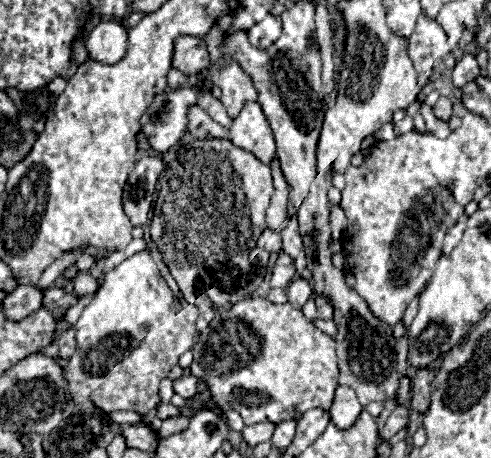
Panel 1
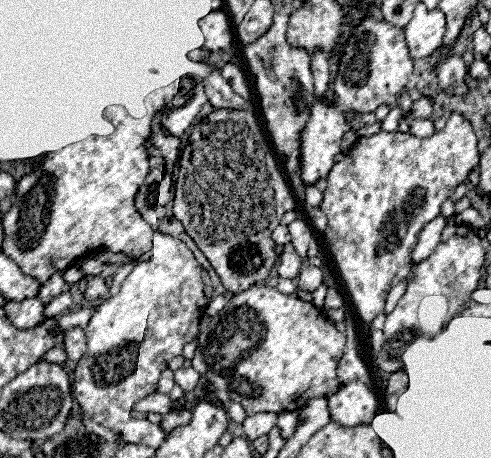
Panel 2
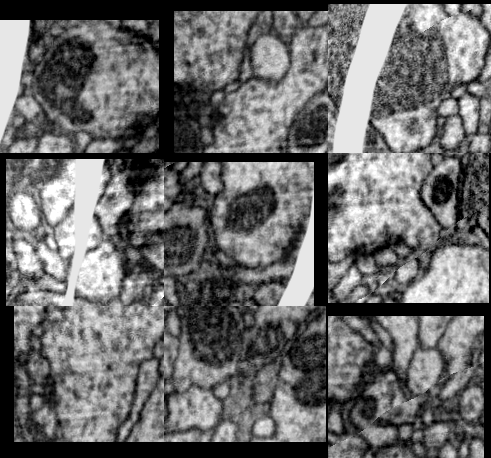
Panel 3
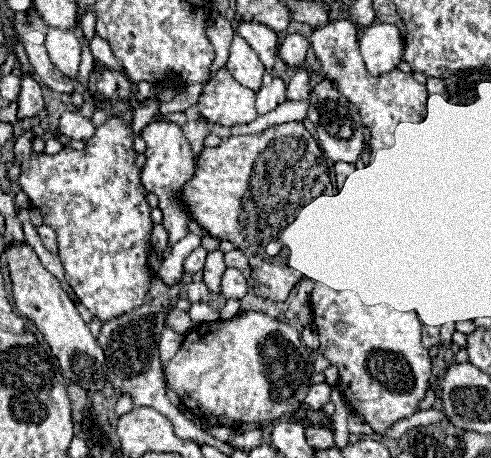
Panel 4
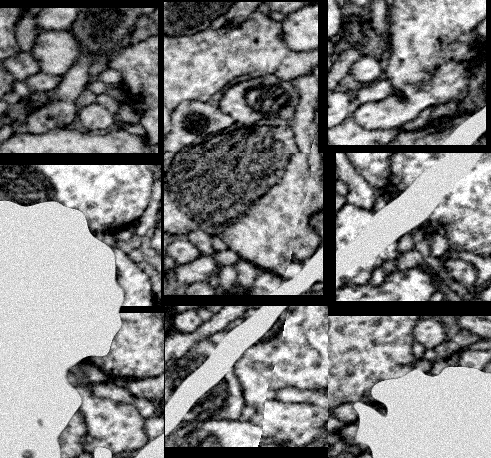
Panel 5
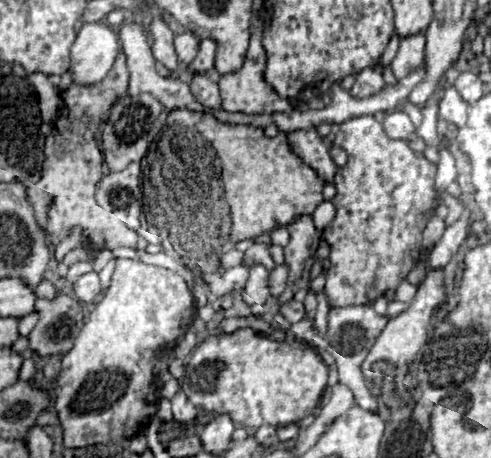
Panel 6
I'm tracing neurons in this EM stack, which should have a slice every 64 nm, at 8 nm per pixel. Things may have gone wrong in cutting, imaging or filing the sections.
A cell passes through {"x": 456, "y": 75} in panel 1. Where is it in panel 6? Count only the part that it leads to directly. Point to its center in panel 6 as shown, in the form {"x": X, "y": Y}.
{"x": 453, "y": 109}

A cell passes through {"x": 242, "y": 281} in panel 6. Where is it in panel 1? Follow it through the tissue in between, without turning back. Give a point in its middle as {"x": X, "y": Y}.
{"x": 283, "y": 274}

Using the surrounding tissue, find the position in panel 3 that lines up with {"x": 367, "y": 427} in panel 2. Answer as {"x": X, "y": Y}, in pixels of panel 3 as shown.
{"x": 203, "y": 426}

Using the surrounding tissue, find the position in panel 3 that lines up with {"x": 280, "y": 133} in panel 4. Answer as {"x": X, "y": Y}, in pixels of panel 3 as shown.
{"x": 41, "y": 297}

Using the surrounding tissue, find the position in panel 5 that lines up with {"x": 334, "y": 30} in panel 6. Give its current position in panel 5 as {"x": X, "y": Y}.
{"x": 486, "y": 213}

